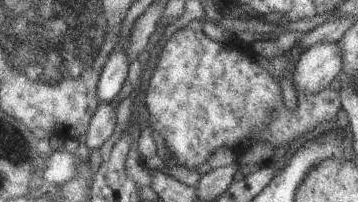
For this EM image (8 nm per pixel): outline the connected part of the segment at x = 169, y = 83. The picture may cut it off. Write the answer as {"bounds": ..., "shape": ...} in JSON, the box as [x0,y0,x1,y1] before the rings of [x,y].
{"bounds":[145,24,339,169],"shape":[[[190,24],[174,32],[166,40],[158,55],[156,67],[150,77],[145,95],[145,107],[148,109],[150,129],[163,138],[167,151],[177,159],[178,165],[196,169],[199,163],[207,161],[210,153],[225,146],[237,152],[249,145],[249,137],[269,142],[280,154],[292,139],[311,131],[321,121],[335,120],[339,111],[338,91],[329,86],[316,94],[303,94],[296,91],[298,104],[294,110],[287,110],[282,102],[280,85],[257,61],[243,57],[231,49],[225,49],[223,43],[213,42],[203,35],[200,27]]]}

